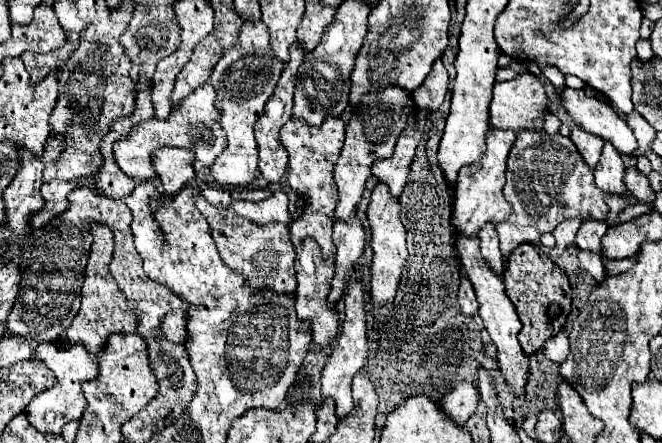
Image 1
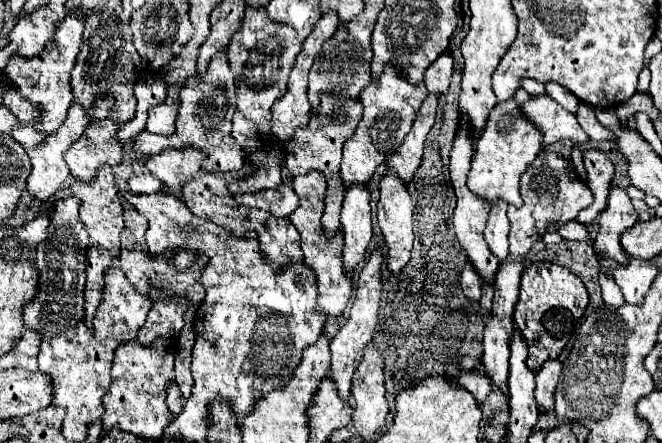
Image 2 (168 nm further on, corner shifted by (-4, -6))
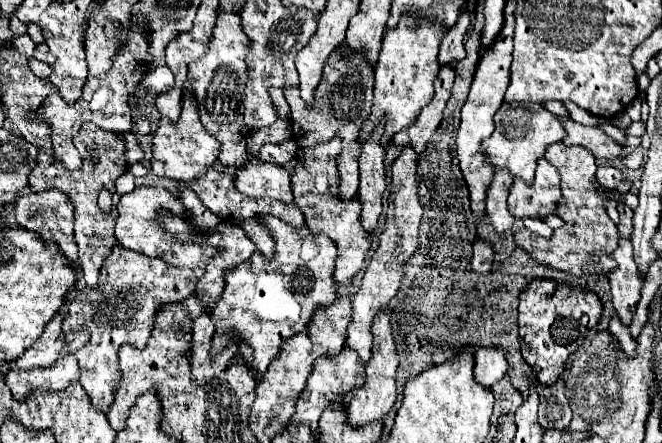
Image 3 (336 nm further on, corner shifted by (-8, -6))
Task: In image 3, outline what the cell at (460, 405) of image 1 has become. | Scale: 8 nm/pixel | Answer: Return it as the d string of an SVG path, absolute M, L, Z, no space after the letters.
M478 348L474 354L474 380L486 388L496 384L508 370L500 348Z

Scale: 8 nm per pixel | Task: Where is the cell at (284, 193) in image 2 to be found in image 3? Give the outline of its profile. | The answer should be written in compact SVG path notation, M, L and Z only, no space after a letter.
M258 160L246 162L236 172L236 188L250 198L272 198L280 202L294 202L290 174L282 166L264 164Z

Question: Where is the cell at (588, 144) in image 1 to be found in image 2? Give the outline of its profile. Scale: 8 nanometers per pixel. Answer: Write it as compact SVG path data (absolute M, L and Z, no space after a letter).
M586 150L584 166L588 170L588 188L594 194L594 202L586 210L582 210L576 220L580 224L588 226L606 208L606 194L608 194L610 182L614 178L614 164L610 162L608 154L604 154L602 150Z

